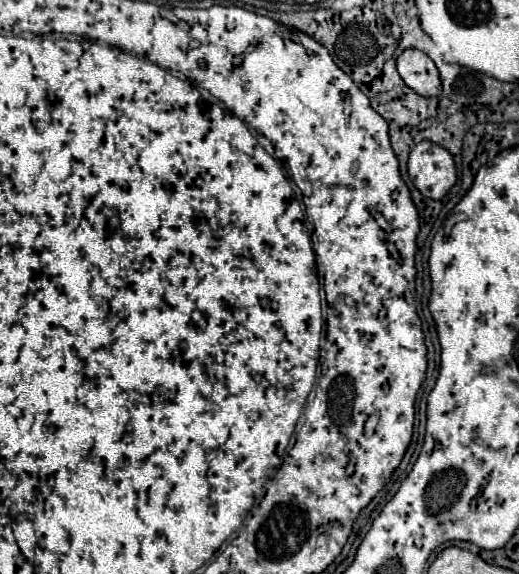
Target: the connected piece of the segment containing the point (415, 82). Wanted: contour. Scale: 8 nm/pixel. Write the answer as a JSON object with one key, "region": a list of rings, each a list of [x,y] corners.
{"region":[[[407,49],[397,57],[397,69],[407,87],[423,97],[435,97],[441,93],[439,71],[429,55],[417,49]]]}

